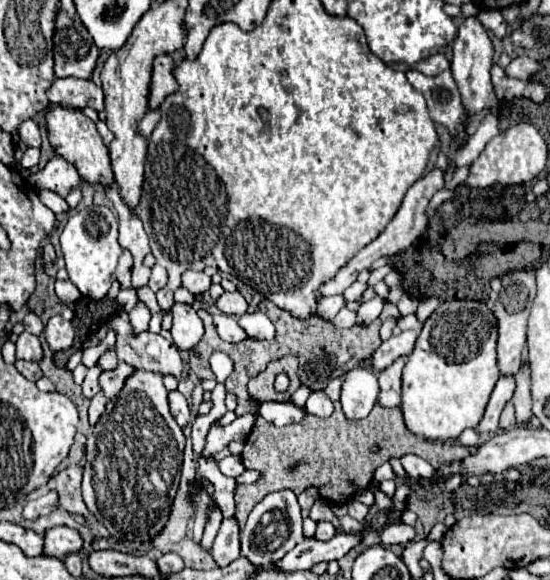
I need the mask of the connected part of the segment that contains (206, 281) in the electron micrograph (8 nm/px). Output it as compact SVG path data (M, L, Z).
M187 270L187 272L183 272L183 286L185 286L191 294L203 294L203 292L209 290L211 278L209 278L205 272Z

